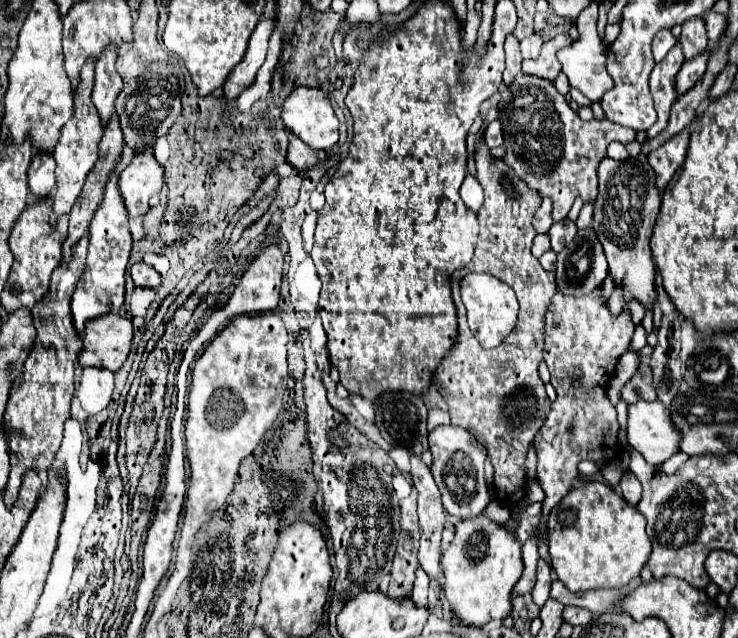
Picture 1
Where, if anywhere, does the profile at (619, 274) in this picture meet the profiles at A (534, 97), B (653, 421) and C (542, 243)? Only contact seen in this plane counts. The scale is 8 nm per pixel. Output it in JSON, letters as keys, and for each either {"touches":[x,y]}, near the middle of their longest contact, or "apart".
{"A":{"touches":[598,179]},"B":"apart","C":"apart"}

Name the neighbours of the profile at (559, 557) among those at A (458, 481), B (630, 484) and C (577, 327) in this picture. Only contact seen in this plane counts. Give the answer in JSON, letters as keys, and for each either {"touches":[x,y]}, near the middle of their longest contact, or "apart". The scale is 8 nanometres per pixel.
{"A":"apart","B":{"touches":[627,502]},"C":{"touches":[555,505]}}

